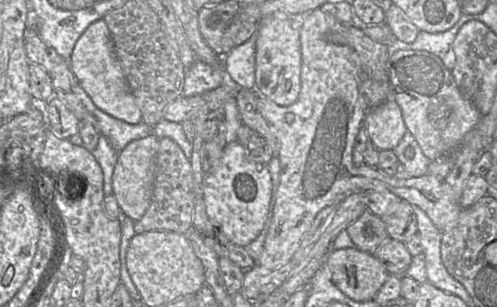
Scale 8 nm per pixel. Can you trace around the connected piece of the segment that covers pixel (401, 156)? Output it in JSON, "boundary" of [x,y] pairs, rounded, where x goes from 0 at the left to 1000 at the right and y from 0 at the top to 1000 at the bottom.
{"boundary":[[[819,427],[789,489],[805,528],[797,577],[827,580],[861,564],[865,521],[851,502],[825,430]]]}

